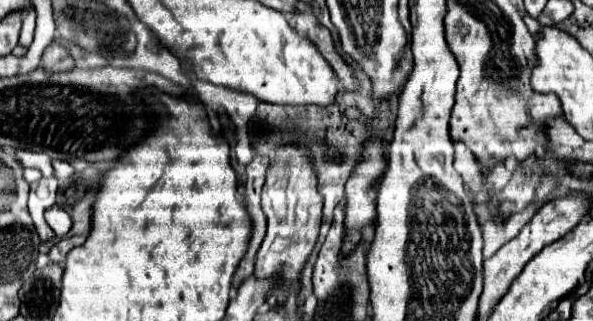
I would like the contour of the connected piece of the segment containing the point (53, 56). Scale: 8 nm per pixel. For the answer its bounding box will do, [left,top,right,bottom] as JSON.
[42,42,74,70]

